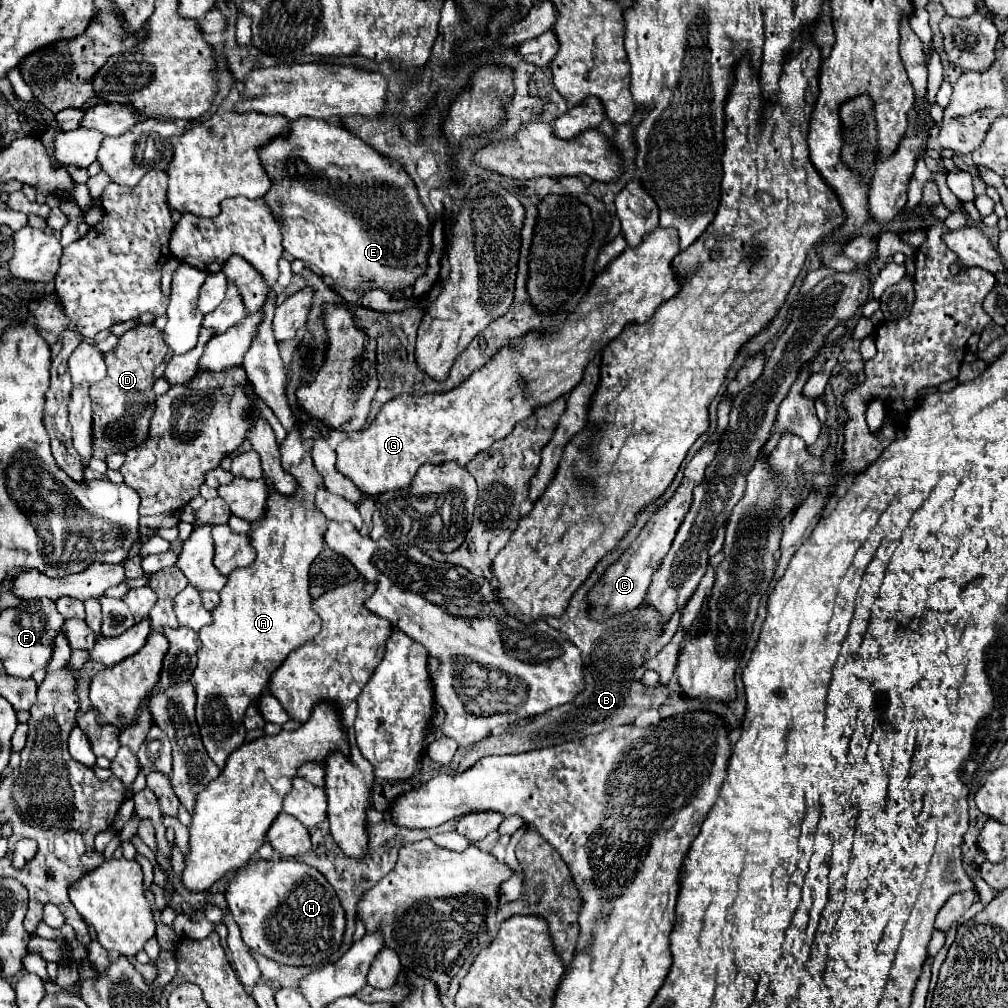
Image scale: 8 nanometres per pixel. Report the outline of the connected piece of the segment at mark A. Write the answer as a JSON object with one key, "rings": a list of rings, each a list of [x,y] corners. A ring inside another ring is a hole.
{"rings":[[[299,432],[287,434],[287,438],[281,442],[281,464],[283,464],[283,470],[287,470],[291,476],[295,476],[295,480],[299,482],[299,490],[297,490],[297,494],[293,494],[293,496],[283,496],[283,494],[277,494],[277,492],[271,492],[271,494],[269,494],[269,500],[267,500],[267,514],[265,514],[263,520],[257,522],[259,526],[255,526],[255,530],[251,530],[251,544],[253,544],[253,548],[257,550],[255,562],[253,562],[251,566],[237,568],[237,570],[233,570],[233,572],[229,574],[229,582],[227,582],[225,588],[219,592],[219,594],[221,594],[221,604],[213,610],[213,624],[201,628],[201,632],[199,632],[201,648],[199,648],[199,652],[197,652],[197,668],[193,670],[193,678],[191,678],[191,682],[193,682],[193,686],[195,686],[195,692],[197,692],[197,726],[199,726],[201,740],[203,740],[203,746],[205,746],[207,754],[211,756],[211,760],[213,760],[219,768],[223,768],[225,762],[227,762],[227,756],[229,756],[231,752],[235,752],[235,750],[245,742],[247,730],[245,730],[245,726],[243,726],[243,716],[245,716],[247,706],[249,706],[251,702],[255,702],[255,700],[263,694],[263,690],[265,690],[267,684],[269,684],[271,674],[281,666],[281,662],[287,658],[287,654],[293,652],[293,650],[297,650],[297,648],[303,646],[305,642],[313,640],[313,638],[319,634],[319,630],[321,630],[321,618],[319,618],[317,612],[311,608],[311,596],[309,596],[309,566],[311,566],[311,562],[317,558],[317,554],[323,550],[323,532],[325,532],[325,528],[327,528],[327,518],[323,518],[323,514],[319,514],[319,512],[315,510],[315,492],[317,492],[317,488],[321,486],[321,478],[319,478],[319,474],[317,474],[317,470],[315,470],[315,466],[313,466],[313,460],[311,460],[311,446],[313,446],[313,442],[311,442],[311,440],[301,440]]]}

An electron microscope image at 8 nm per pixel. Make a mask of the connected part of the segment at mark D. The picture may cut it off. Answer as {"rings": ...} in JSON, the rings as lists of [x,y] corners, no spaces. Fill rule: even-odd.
{"rings":[[[139,324],[127,330],[113,352],[105,354],[107,376],[101,382],[91,384],[93,400],[93,458],[107,460],[111,454],[125,454],[127,450],[143,444],[149,434],[149,420],[155,410],[153,370],[165,360],[169,348],[163,340],[163,332],[153,324]]]}

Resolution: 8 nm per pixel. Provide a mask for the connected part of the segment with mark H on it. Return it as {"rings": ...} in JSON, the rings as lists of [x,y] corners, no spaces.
{"rings":[[[253,860],[225,888],[243,942],[279,964],[317,966],[335,954],[345,934],[345,910],[325,876],[297,860]]]}

